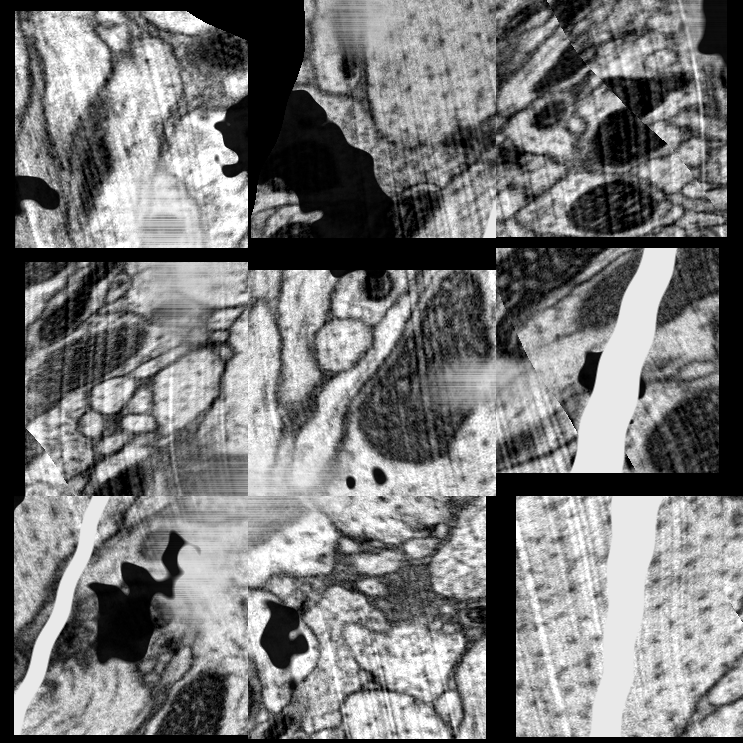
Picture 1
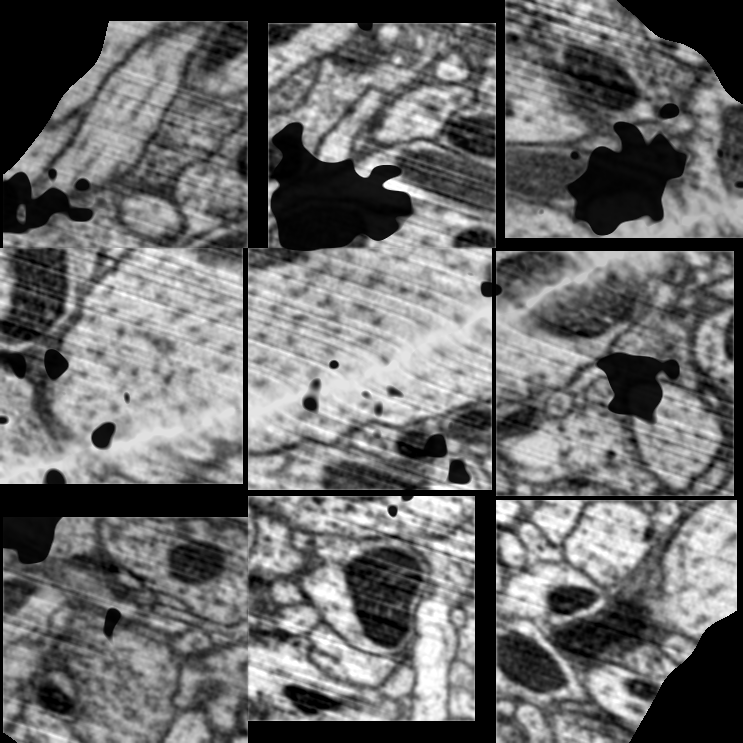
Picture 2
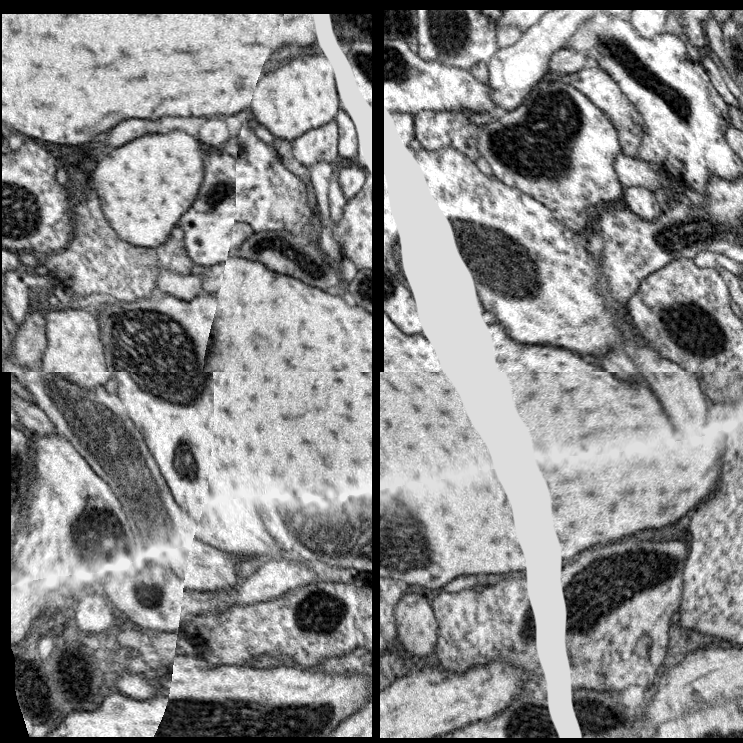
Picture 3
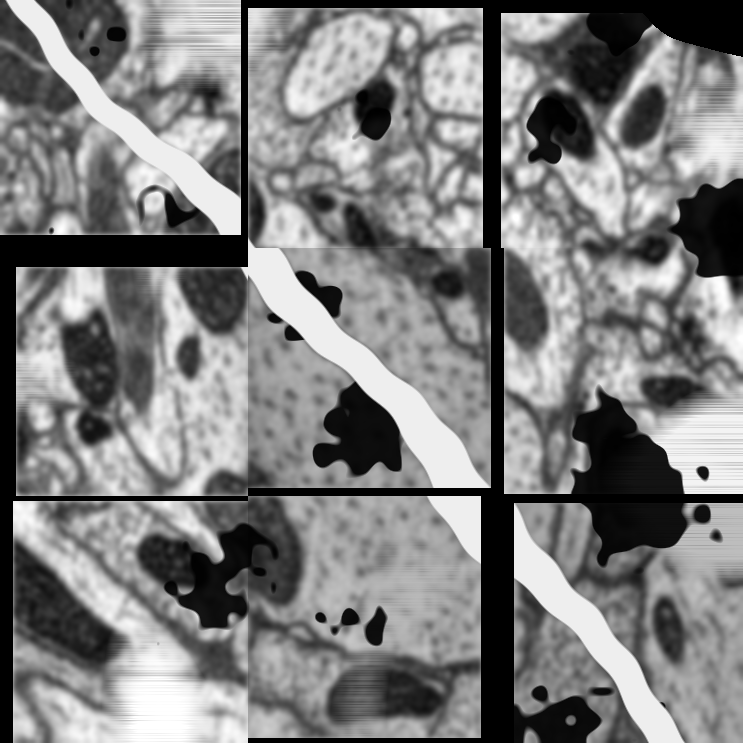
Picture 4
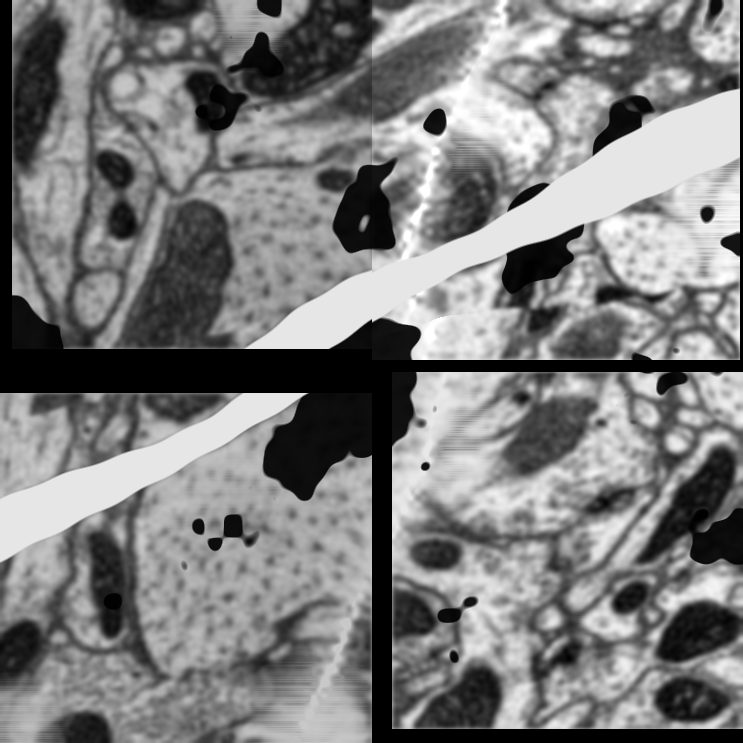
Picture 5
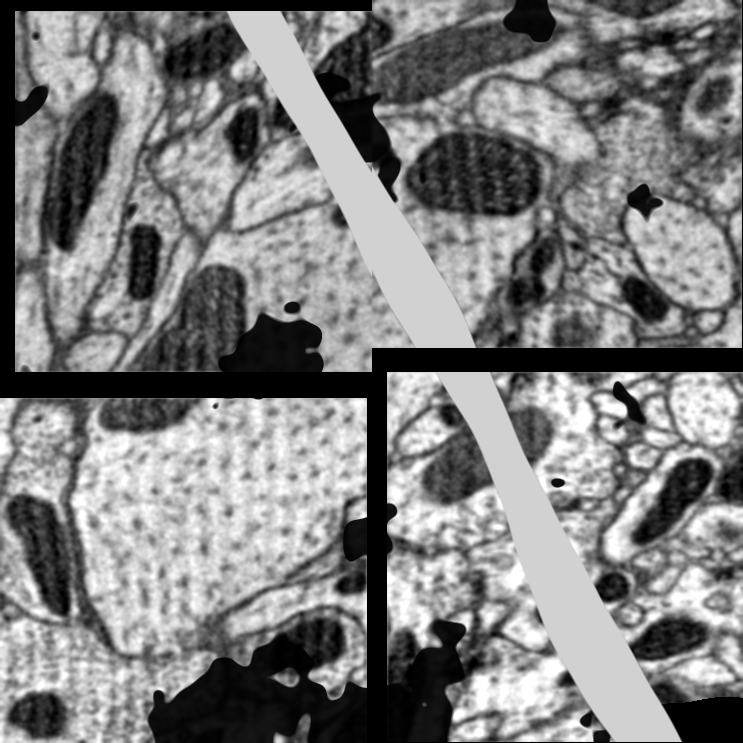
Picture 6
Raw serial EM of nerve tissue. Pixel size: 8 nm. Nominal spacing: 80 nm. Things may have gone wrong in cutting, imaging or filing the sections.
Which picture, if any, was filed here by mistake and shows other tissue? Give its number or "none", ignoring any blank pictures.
none

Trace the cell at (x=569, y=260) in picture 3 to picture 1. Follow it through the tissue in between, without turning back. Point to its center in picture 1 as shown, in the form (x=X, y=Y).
(x=40, y=474)

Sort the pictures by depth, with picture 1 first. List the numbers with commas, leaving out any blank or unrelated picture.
1, 5, 6, 4, 3, 2

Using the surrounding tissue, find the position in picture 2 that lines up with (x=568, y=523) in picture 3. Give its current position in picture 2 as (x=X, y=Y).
(x=109, y=316)

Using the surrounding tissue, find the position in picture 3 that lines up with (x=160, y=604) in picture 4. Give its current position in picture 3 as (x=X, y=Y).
(x=338, y=651)

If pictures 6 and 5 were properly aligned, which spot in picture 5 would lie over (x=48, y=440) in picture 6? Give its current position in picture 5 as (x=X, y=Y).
(x=101, y=422)

